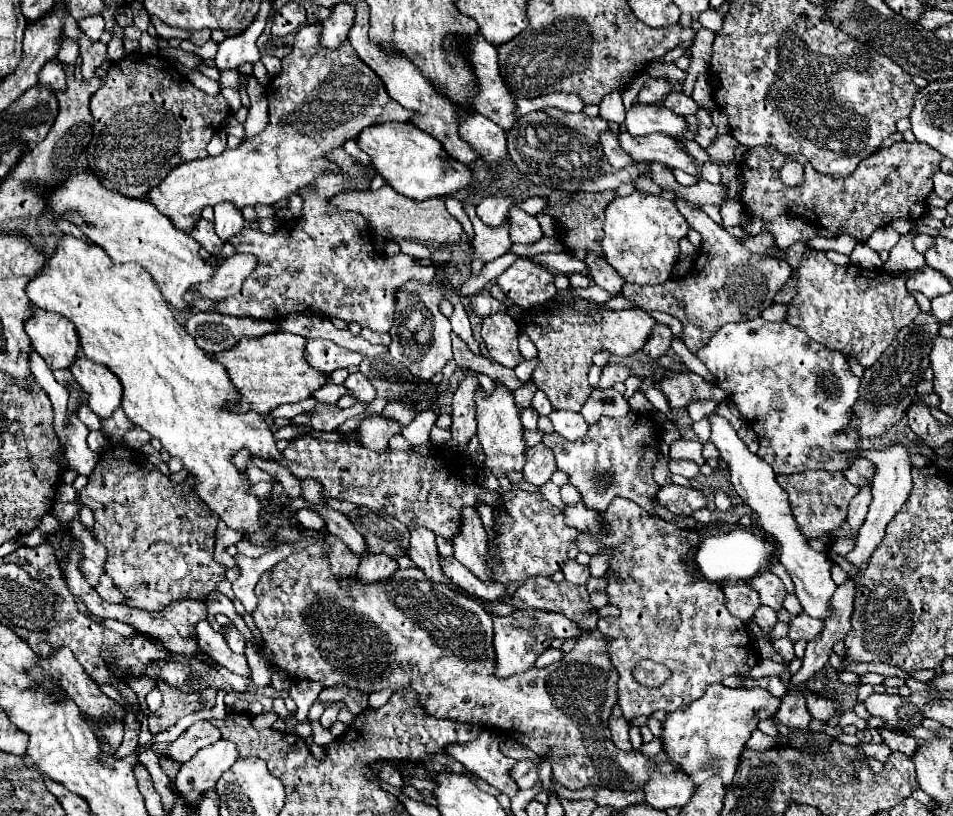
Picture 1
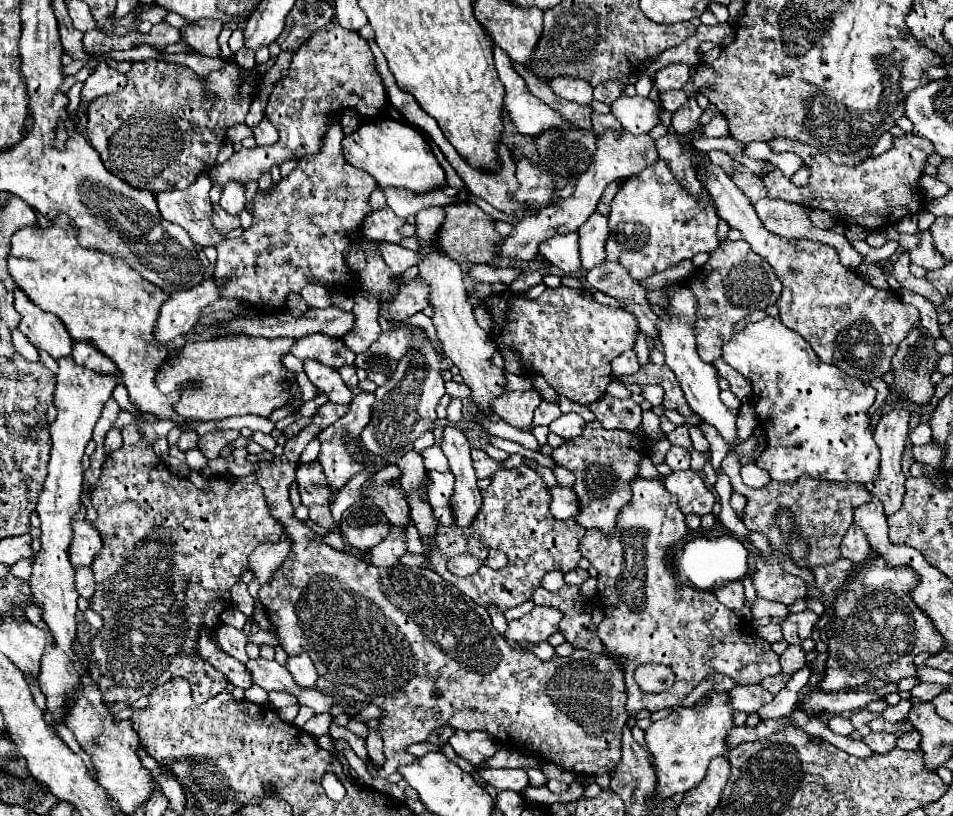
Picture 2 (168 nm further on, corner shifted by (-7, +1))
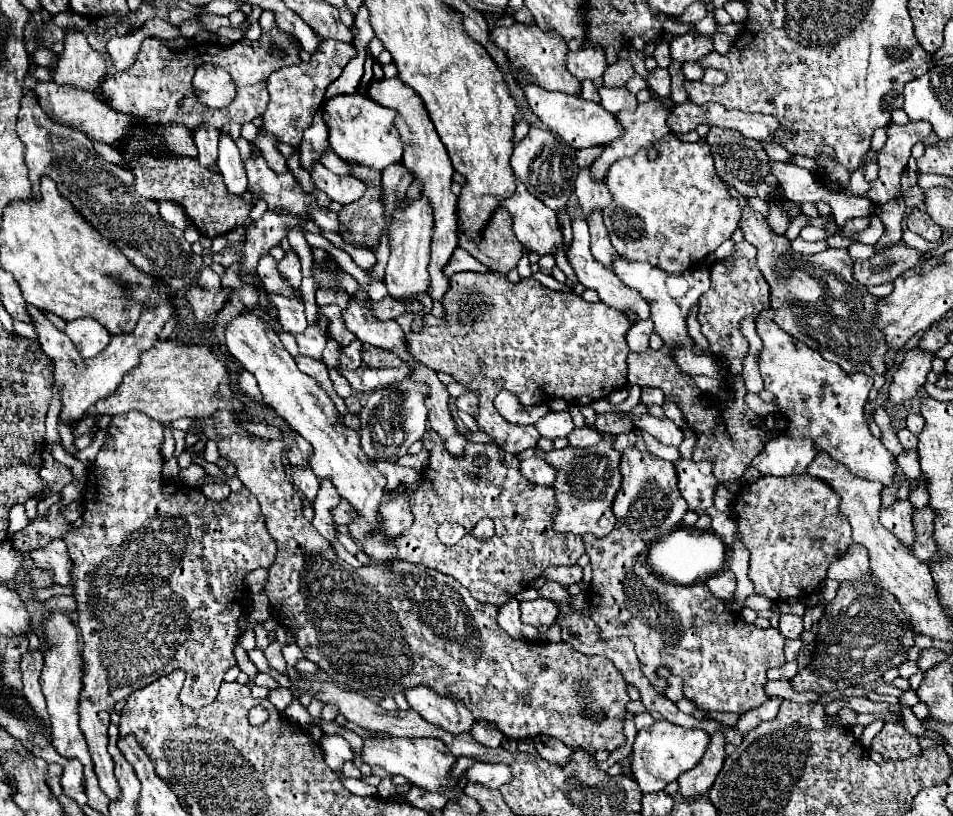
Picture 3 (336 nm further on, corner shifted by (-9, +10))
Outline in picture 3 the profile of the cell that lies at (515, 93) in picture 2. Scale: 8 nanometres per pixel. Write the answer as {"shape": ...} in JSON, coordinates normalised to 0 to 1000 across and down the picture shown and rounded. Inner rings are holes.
{"shape":[[[552,104],[550,116],[556,126],[556,134],[569,146],[569,151],[577,161],[588,165],[602,183],[634,178],[634,175],[640,175],[642,170],[646,170],[646,165],[651,165],[651,151],[646,151],[646,143],[642,138],[638,138],[636,134],[632,134],[630,126],[615,124],[615,121],[602,119],[602,116],[583,114],[583,112],[581,114],[569,112],[562,104]]]}

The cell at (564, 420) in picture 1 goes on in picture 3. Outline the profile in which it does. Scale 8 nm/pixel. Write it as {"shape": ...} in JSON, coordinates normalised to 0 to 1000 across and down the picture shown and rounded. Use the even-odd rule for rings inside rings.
{"shape":[[[577,504],[560,523],[567,531],[567,536],[583,538],[583,536],[594,536],[602,526],[602,518],[600,518],[600,511],[596,504],[588,504],[588,506]]]}

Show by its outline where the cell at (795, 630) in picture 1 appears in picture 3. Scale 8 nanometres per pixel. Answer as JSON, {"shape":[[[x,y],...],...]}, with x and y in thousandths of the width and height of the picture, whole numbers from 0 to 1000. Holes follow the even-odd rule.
{"shape":[[[818,754],[816,771],[825,783],[839,783],[839,776],[844,771],[842,756],[837,756],[837,754]]]}

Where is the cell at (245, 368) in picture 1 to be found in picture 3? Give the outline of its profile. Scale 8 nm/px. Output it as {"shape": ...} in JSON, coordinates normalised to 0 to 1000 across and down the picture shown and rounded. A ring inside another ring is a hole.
{"shape":[[[166,418],[159,428],[147,435],[147,447],[130,462],[124,477],[115,487],[105,489],[88,509],[88,513],[147,504],[157,513],[176,521],[189,511],[210,513],[220,511],[229,501],[254,501],[254,494],[248,487],[243,489],[239,460],[237,447],[229,440],[218,420],[195,423],[189,418]]]}

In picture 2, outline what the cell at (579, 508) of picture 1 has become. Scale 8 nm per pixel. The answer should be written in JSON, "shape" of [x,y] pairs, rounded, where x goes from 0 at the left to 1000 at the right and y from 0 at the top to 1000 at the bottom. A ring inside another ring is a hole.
{"shape":[[[581,596],[577,598],[579,603],[579,618],[577,625],[583,635],[602,635],[607,630],[607,608],[602,608],[602,603],[598,598],[590,598],[590,596]]]}

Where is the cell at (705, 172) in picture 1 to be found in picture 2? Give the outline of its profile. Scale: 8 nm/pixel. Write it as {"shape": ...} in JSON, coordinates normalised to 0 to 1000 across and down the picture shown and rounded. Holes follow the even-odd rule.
{"shape":[[[747,184],[743,186],[743,194],[747,196],[747,201],[756,203],[764,216],[770,213],[770,206],[768,206],[768,194],[762,189],[762,186],[756,186],[756,184]]]}

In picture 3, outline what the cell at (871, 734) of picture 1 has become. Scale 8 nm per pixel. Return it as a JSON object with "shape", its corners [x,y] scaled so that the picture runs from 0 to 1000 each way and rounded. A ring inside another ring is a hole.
{"shape":[[[930,886],[914,912],[914,919],[925,925],[928,930],[951,930],[965,928],[967,918],[963,903],[959,903],[949,888]]]}

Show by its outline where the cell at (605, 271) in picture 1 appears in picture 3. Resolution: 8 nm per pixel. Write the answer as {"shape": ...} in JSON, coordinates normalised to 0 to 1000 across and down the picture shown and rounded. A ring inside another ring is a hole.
{"shape":[[[619,205],[609,207],[604,224],[602,224],[602,237],[607,241],[607,249],[613,259],[613,263],[619,263],[623,256],[634,256],[642,246],[642,239],[640,239],[636,224],[634,222],[623,224]]]}

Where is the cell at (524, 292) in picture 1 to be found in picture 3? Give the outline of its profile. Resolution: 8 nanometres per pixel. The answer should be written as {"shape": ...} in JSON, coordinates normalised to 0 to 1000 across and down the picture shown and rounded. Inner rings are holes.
{"shape":[[[478,303],[478,308],[474,310],[474,317],[470,322],[470,327],[466,327],[466,337],[476,337],[481,332],[504,332],[504,335],[512,335],[512,327],[508,327],[491,308]]]}

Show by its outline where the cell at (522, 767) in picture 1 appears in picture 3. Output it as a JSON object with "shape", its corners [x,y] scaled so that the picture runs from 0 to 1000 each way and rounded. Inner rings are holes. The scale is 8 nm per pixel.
{"shape":[[[497,935],[487,952],[495,960],[504,960],[512,967],[525,967],[529,960],[537,955],[535,942],[529,935]]]}

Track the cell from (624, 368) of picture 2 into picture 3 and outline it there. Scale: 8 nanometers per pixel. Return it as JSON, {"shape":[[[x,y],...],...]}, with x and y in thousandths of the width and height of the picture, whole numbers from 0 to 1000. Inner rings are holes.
{"shape":[[[676,391],[676,393],[667,393],[659,408],[657,408],[657,418],[659,418],[659,425],[661,430],[667,430],[667,433],[676,433],[680,428],[680,415],[682,415],[682,408],[686,403],[686,396],[684,391]]]}

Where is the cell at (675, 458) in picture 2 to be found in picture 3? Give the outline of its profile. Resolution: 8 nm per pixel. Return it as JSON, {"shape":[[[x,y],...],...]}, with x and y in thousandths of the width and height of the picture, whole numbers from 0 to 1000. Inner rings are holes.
{"shape":[[[682,506],[669,509],[669,511],[663,509],[663,521],[665,521],[665,526],[682,531],[684,536],[688,536],[697,545],[714,548],[714,543],[716,543],[716,528],[703,513],[699,513],[699,511],[690,513],[690,511],[682,509]]]}

